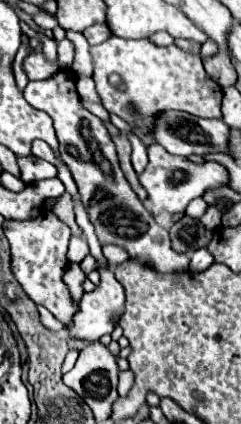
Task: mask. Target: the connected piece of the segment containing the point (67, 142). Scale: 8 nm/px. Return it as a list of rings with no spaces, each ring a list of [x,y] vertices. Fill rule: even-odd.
[[[58,72],[56,76],[50,76],[48,80],[40,82],[28,82],[24,90],[24,98],[38,110],[44,110],[52,122],[54,130],[60,142],[60,156],[62,162],[70,168],[72,176],[76,178],[82,204],[86,206],[90,214],[90,222],[96,228],[96,236],[100,244],[116,244],[128,250],[130,258],[140,260],[142,264],[150,264],[150,268],[158,272],[188,272],[190,258],[184,254],[178,254],[170,248],[168,230],[156,224],[152,214],[144,208],[144,204],[138,200],[134,190],[130,188],[128,180],[124,178],[116,148],[110,142],[108,130],[102,126],[102,122],[84,110],[80,104],[80,96],[76,92],[76,78],[72,72]]]

